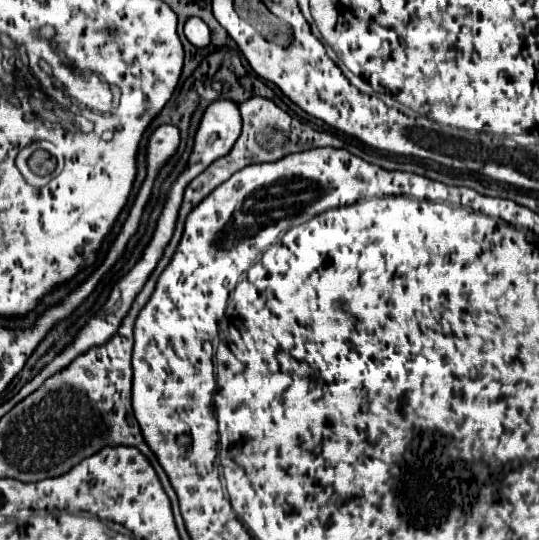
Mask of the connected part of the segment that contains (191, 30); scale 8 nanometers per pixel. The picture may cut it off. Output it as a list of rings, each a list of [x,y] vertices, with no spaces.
[[[190,17],[190,19],[186,21],[186,25],[184,25],[184,35],[186,35],[186,39],[188,39],[194,47],[204,49],[204,47],[210,45],[210,29],[208,29],[208,25],[206,25],[202,19],[198,19],[198,17]]]

